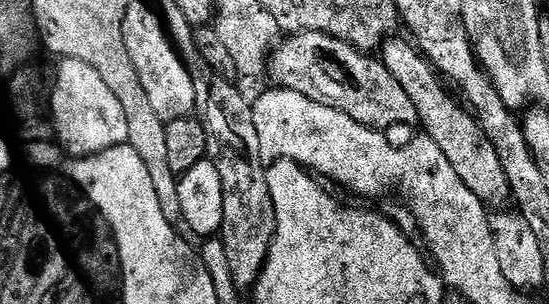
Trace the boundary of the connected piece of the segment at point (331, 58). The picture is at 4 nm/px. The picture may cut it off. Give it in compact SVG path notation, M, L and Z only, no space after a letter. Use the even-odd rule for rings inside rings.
M295 32L287 35L285 39L281 41L275 47L274 51L270 54L270 62L268 65L269 79L274 79L273 82L279 88L287 88L288 90L296 90L296 94L304 94L304 98L312 98L312 102L320 102L324 106L328 106L332 110L340 110L344 114L348 114L348 118L352 118L352 122L360 122L360 126L368 126L369 128L376 128L379 130L390 130L393 124L398 124L402 120L402 104L404 108L404 97L402 95L402 87L400 82L393 77L384 65L382 65L381 59L375 58L373 55L367 54L359 50L359 48L353 48L348 46L348 42L340 42L340 38L332 38L328 34L320 34L319 32Z

